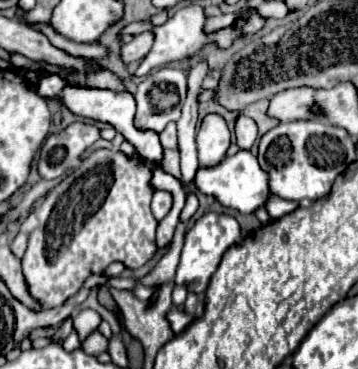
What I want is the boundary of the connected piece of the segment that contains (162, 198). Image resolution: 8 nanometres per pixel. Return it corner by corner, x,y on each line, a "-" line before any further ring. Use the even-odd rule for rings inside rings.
154,190
152,196
152,214
156,220
162,220
172,208
172,194
164,190

